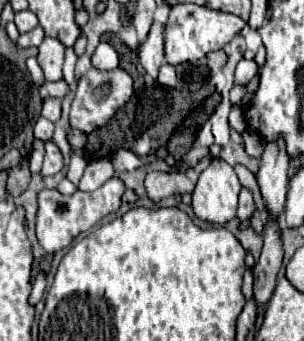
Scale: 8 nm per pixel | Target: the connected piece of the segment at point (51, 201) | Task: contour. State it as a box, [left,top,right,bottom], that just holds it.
[35,177,125,253]

